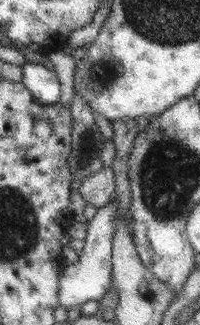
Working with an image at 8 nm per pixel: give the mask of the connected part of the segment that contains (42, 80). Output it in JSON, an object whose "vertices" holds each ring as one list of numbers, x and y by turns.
{"vertices":[[28,63,20,65,21,79,19,83,29,90,29,93,41,105,53,105,59,100,60,83,56,73,43,64]]}

